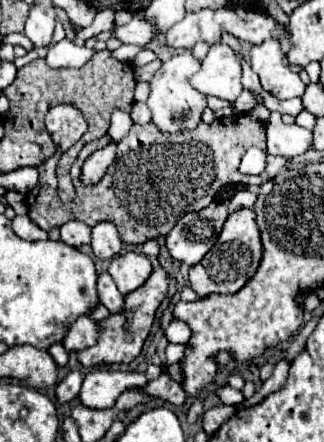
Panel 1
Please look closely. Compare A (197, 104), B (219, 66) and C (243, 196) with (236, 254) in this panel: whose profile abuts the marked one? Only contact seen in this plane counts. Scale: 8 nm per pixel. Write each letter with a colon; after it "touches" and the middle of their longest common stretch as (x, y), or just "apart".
A: apart
B: apart
C: touches (240, 209)

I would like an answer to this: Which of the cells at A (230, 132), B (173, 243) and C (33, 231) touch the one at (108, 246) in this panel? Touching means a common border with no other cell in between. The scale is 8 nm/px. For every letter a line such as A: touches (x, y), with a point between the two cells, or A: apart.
A: touches (115, 227)
B: apart
C: apart

